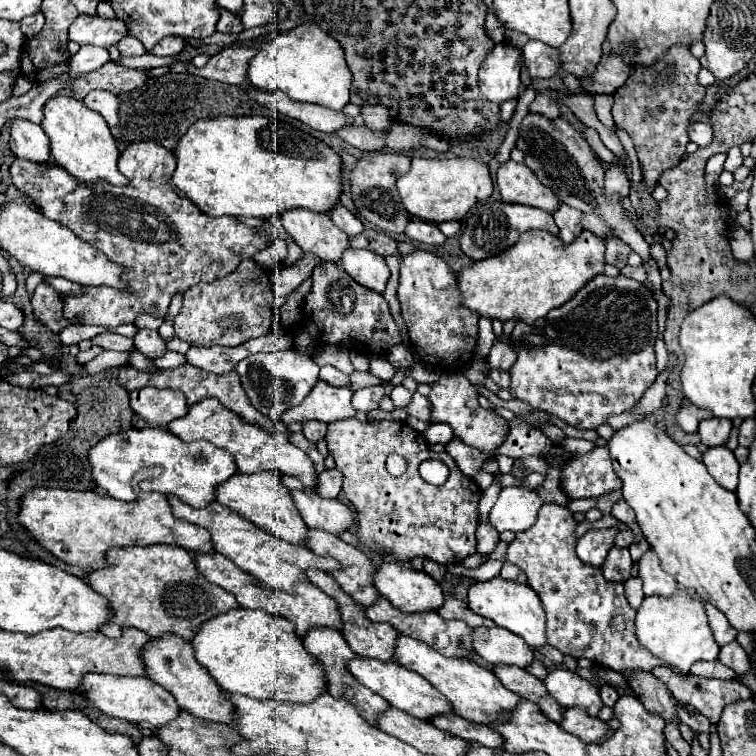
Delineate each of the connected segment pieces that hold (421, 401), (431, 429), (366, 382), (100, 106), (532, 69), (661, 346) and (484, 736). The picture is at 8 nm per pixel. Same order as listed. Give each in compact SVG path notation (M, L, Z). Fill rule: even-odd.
M414 392L414 398L406 406L406 410L408 410L410 416L416 416L422 422L430 422L430 400L424 398L424 396L420 396L418 392Z
M434 422L426 428L424 438L428 440L428 444L448 444L454 438L454 434L452 434L452 428L448 424Z
M352 372L350 374L350 378L352 378L352 390L358 390L358 388L362 388L362 386L376 386L376 384L384 384L382 380L378 380L376 376L372 376L370 372Z
M94 90L94 92L88 92L86 98L84 98L84 104L92 110L96 110L98 114L102 114L102 118L106 120L106 124L110 126L112 134L116 136L116 140L122 144L120 148L128 146L128 142L122 138L120 130L118 130L118 106L120 106L120 100L118 96L106 92L106 90Z
M530 40L522 48L522 52L524 52L524 64L528 68L530 78L552 78L558 74L560 56L556 48L538 40Z
M658 335L655 342L656 367L660 372L666 368L666 362L668 360L668 351L661 337L661 335Z
M444 714L440 718L434 718L434 726L444 732L450 732L454 736L460 736L468 742L476 742L476 744L490 746L490 748L504 748L504 740L498 732L494 732L488 726L468 722L456 714Z

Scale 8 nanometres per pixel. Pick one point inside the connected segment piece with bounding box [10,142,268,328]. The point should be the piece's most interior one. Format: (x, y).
(166, 245)

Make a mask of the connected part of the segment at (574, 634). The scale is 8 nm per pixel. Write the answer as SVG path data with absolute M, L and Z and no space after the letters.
M544 504L540 508L540 514L536 518L536 524L524 532L518 532L516 538L508 544L508 556L506 562L516 564L522 572L528 576L528 584L534 588L538 594L542 608L546 612L546 638L548 644L558 648L564 654L570 654L574 658L588 658L600 666L606 666L616 672L626 672L626 670L646 670L650 672L654 666L660 664L658 658L654 658L646 648L638 644L638 638L634 636L634 616L636 610L630 608L626 596L624 596L624 586L608 582L602 576L602 568L594 568L590 564L582 564L574 552L576 546L576 520L568 508L562 508L558 504Z

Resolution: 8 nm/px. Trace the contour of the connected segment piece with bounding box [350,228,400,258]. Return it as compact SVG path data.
M366 228L362 234L350 238L350 246L352 248L366 248L366 250L372 250L380 256L400 256L398 252L398 242L390 236L386 236L384 232L378 232L378 230L370 230Z

